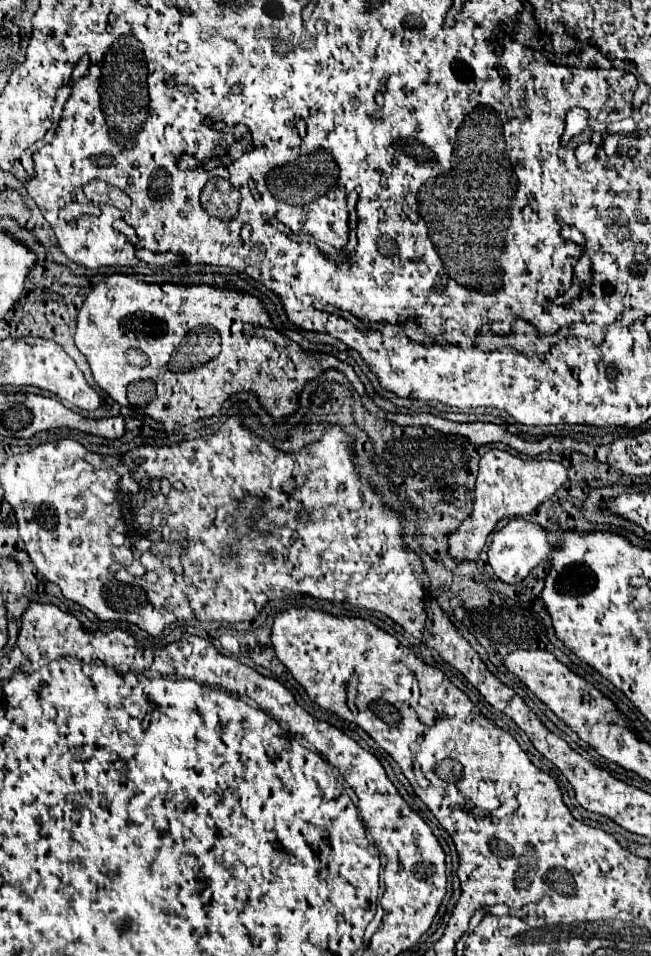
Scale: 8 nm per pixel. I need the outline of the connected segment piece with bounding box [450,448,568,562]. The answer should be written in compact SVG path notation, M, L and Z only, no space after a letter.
M488 450L480 460L480 470L474 490L474 512L472 516L450 534L450 554L460 562L476 560L486 544L486 536L496 528L498 520L524 516L536 510L544 500L550 500L568 480L568 468L552 460L532 460L512 456L506 450Z

